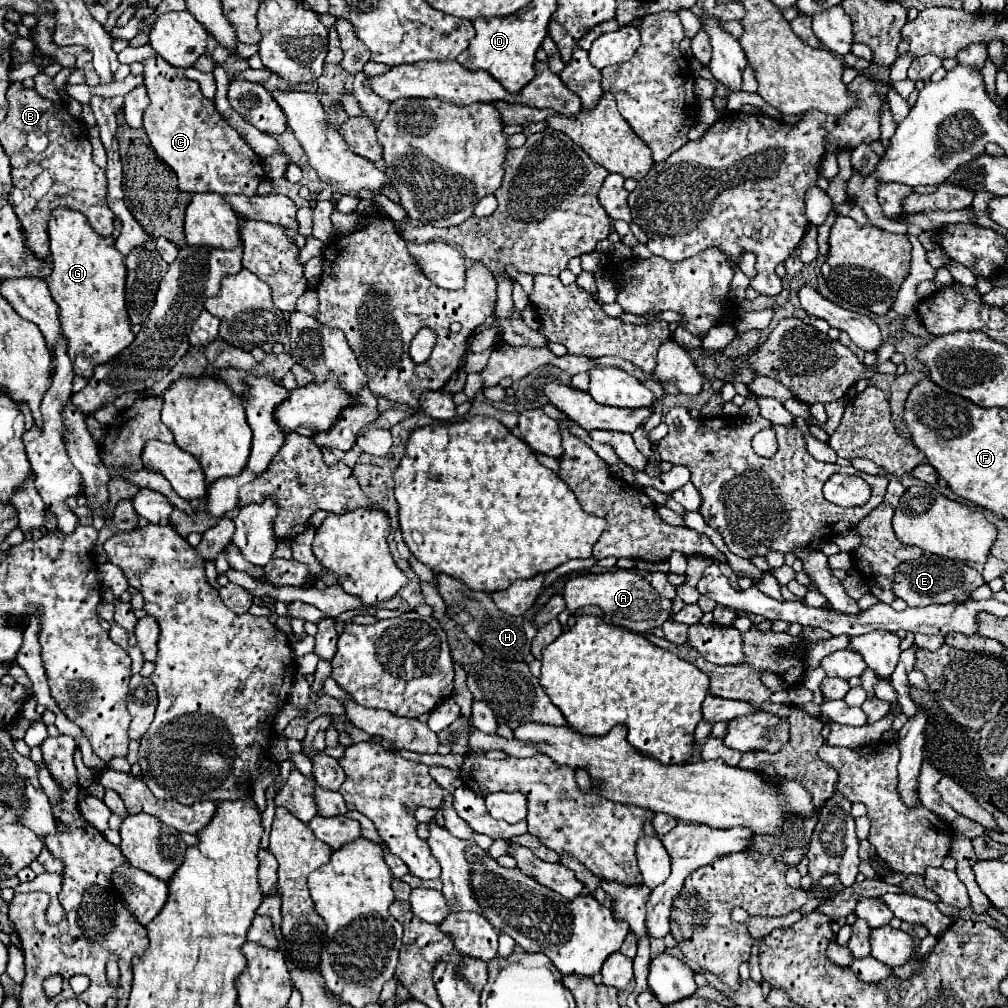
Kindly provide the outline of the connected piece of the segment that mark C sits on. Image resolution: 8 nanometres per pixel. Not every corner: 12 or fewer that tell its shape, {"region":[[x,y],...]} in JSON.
{"region":[[143,61],[143,129],[187,193],[253,195],[265,171],[199,83]]}

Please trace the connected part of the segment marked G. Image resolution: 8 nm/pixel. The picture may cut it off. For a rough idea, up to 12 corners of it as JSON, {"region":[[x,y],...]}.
{"region":[[51,213],[49,291],[85,377],[135,339],[125,257]]}

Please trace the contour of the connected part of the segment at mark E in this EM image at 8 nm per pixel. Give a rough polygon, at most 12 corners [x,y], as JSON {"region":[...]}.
{"region":[[937,555],[901,563],[893,593],[911,607],[967,601],[985,579]]}

